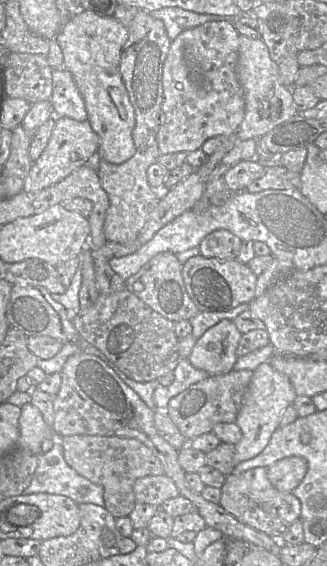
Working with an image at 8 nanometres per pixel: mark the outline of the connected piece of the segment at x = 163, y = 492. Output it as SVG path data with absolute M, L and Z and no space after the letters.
M151 475L140 478L134 485L136 502L161 506L166 500L177 497L176 484L166 475Z

